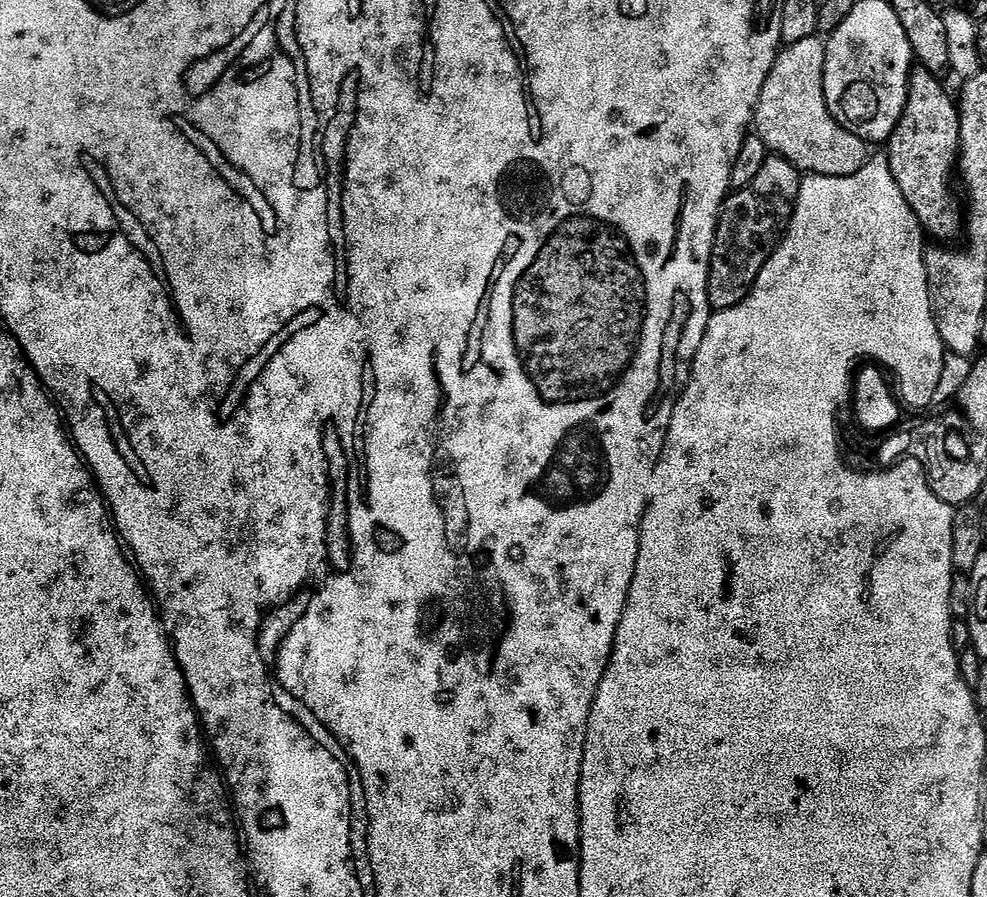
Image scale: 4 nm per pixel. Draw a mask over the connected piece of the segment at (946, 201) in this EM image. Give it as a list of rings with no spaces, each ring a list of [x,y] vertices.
[[[917,67],[915,71],[913,71],[912,75],[908,78],[908,97],[906,98],[906,106],[904,107],[904,113],[902,114],[902,118],[898,122],[898,126],[892,131],[892,136],[886,141],[886,155],[888,157],[888,165],[890,166],[890,170],[894,174],[894,182],[898,182],[898,190],[902,190],[902,198],[906,198],[906,202],[910,206],[910,210],[914,210],[914,214],[916,215],[917,222],[920,223],[921,228],[924,229],[925,233],[929,237],[932,236],[933,241],[936,242],[956,242],[959,238],[961,239],[962,233],[966,228],[966,208],[962,203],[961,197],[957,195],[955,196],[952,193],[952,180],[954,184],[954,173],[958,168],[958,161],[960,159],[960,110],[957,104],[957,101],[954,99],[954,96],[951,96],[950,93],[944,89],[943,79],[932,76],[926,71],[925,68]]]

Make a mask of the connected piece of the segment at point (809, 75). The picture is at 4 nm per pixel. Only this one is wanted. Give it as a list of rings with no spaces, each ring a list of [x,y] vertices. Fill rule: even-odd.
[[[819,35],[781,47],[774,66],[762,86],[762,94],[758,98],[754,132],[762,138],[769,153],[788,160],[795,168],[799,168],[801,173],[813,176],[849,176],[862,170],[862,166],[868,163],[869,145],[858,139],[853,132],[846,131],[830,114],[824,93],[825,70],[826,44]]]

